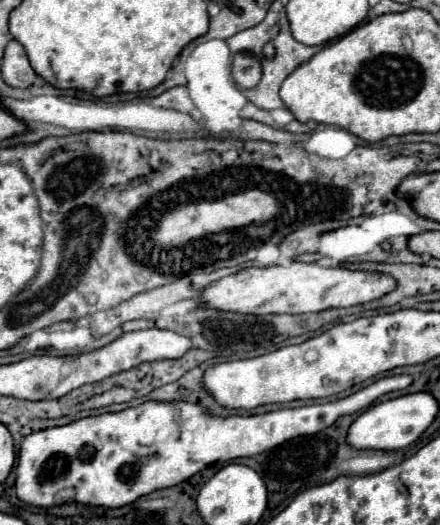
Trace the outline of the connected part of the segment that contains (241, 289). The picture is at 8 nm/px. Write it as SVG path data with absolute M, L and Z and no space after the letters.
M292 261L288 267L248 267L228 275L200 293L206 307L268 315L268 313L316 313L332 307L352 307L380 299L396 289L396 279L376 271L350 271L344 267L320 267L316 263Z

